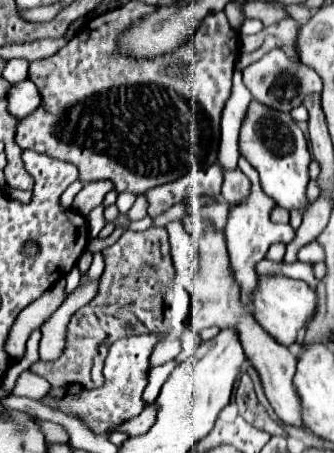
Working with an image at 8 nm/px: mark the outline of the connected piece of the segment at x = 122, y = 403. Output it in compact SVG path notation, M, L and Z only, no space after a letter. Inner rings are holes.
M168 332L168 334L144 334L144 336L120 338L108 350L103 369L104 384L102 386L98 386L94 390L82 390L78 396L64 396L60 400L52 400L50 396L44 396L42 400L46 404L66 412L68 416L76 416L76 418L88 422L92 426L92 430L106 434L110 426L122 424L122 422L138 416L144 410L142 392L148 382L148 366L150 366L148 360L150 360L154 344L168 336L172 336L172 334ZM138 356L142 356L142 360L138 360Z

